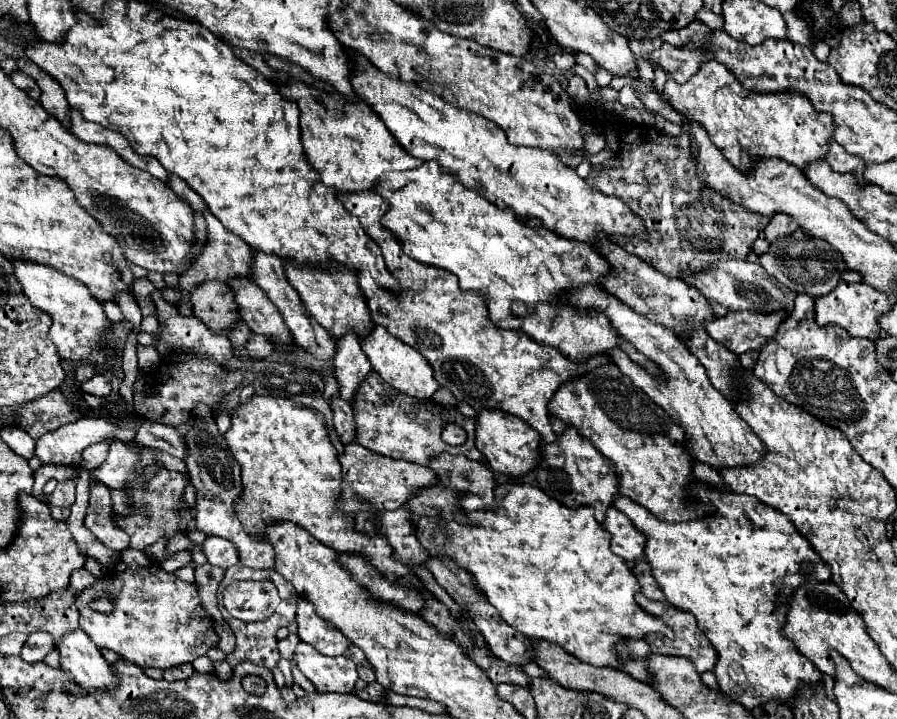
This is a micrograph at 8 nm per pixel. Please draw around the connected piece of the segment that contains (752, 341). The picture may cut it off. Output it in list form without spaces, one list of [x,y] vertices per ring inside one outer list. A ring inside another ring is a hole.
[[[785,310],[771,314],[729,312],[725,318],[715,318],[713,322],[709,322],[705,330],[713,340],[741,356],[749,350],[761,350],[767,342],[771,342],[785,316]]]

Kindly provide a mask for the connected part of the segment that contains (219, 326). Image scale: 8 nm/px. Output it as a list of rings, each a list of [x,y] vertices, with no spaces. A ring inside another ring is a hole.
[[[203,280],[191,290],[191,310],[211,332],[231,328],[239,320],[231,288],[219,280]]]

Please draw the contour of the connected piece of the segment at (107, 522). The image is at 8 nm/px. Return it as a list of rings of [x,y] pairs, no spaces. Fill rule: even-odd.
[[[101,482],[95,490],[91,490],[85,526],[113,552],[123,552],[129,546],[129,536],[121,532],[111,518],[111,494]]]

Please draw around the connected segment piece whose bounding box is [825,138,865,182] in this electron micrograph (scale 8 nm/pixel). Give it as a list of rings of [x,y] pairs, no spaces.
[[[833,138],[829,142],[829,154],[825,158],[829,162],[829,166],[835,170],[835,172],[855,172],[857,180],[863,182],[863,170],[865,170],[865,162],[861,158],[855,158],[851,154],[847,154],[843,150],[843,146],[839,146]]]

